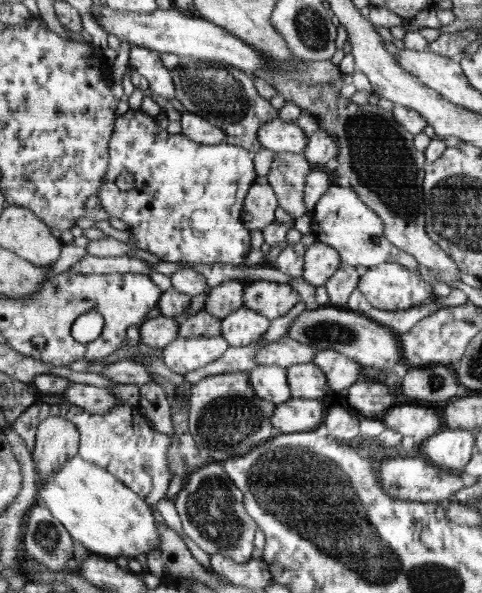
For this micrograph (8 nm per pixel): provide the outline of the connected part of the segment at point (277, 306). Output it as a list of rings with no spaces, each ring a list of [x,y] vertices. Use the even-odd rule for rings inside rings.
[[[256,281],[249,283],[246,289],[247,309],[253,309],[270,319],[287,315],[287,311],[297,305],[297,299],[297,293],[289,284]]]

